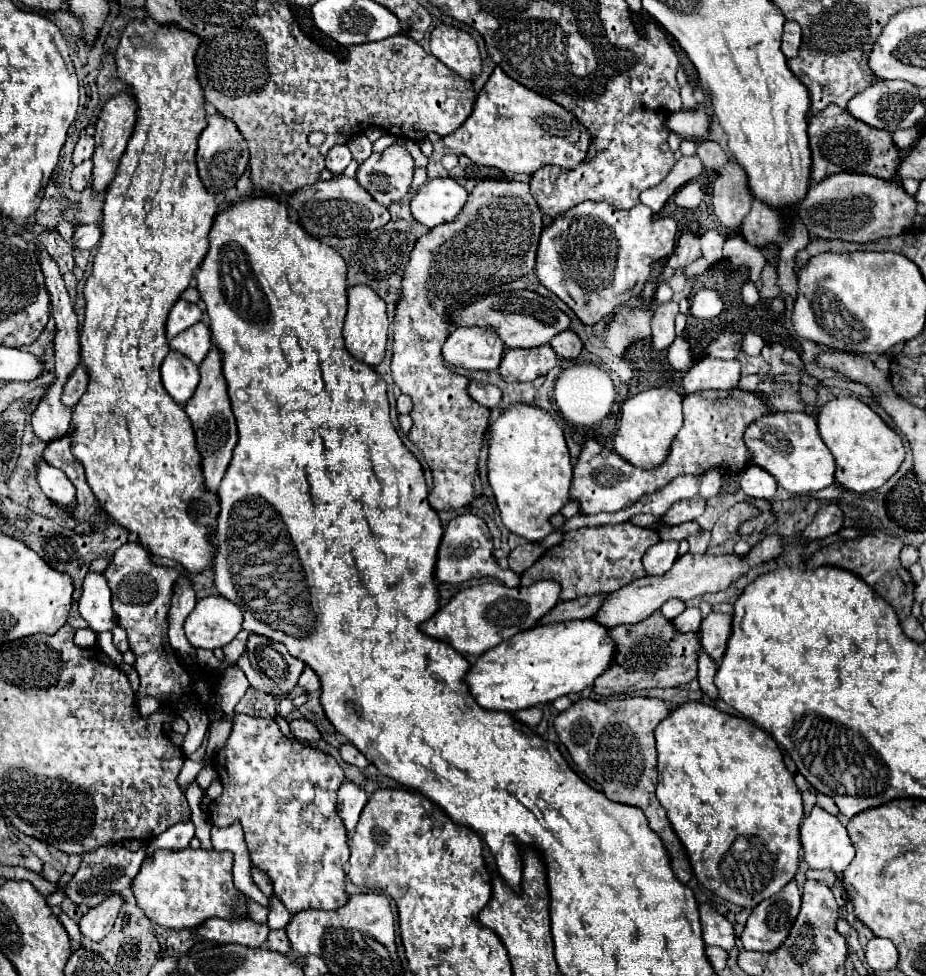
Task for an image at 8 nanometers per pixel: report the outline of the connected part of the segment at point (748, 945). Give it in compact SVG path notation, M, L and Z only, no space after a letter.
M789 882L775 896L759 902L741 934L741 942L745 950L757 952L773 952L779 948L781 940L789 934L793 920L797 918L801 908L801 894L795 882Z

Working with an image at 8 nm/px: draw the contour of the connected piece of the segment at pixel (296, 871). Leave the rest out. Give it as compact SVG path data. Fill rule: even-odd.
M237 714L233 718L233 732L225 744L225 748L215 756L213 760L213 766L221 778L221 784L223 784L223 794L213 800L211 808L209 808L209 814L211 814L211 822L215 826L231 826L235 822L239 822L243 826L243 834L245 834L245 842L247 842L247 848L249 848L249 854L251 854L251 862L261 868L273 882L273 890L275 894L283 900L283 904L287 906L287 910L291 914L295 912L301 912L301 910L309 910L309 908L317 908L317 910L335 910L337 906L343 906L347 902L347 892L345 892L345 872L343 872L343 864L349 860L349 846L347 846L347 830L337 814L337 790L339 786L345 782L345 774L341 770L341 766L335 762L333 756L317 750L317 748L311 748L311 746L303 746L287 736L281 734L277 722L273 718L251 718L251 716L245 716L245 714Z

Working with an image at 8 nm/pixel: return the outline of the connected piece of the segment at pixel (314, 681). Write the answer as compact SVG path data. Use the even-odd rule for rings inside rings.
M305 668L305 670L303 670L303 674L301 674L301 678L299 678L299 686L301 686L307 694L313 694L313 692L317 692L317 690L321 688L319 678L317 678L317 674L315 674L311 668Z

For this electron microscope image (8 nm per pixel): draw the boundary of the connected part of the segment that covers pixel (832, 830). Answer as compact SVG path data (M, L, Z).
M815 806L801 824L801 846L803 846L803 860L813 870L833 870L835 874L841 874L855 858L855 848L847 836L845 826L833 814L825 812L819 806Z

